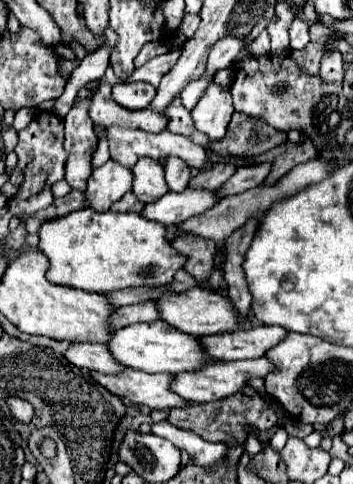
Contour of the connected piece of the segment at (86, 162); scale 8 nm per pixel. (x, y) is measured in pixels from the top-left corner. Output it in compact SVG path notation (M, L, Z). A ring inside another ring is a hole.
M92 93L88 97L76 97L70 113L64 117L64 149L70 153L66 161L66 181L78 191L86 189L86 181L92 173L90 159L96 149L94 123L88 117L88 101L92 101Z

